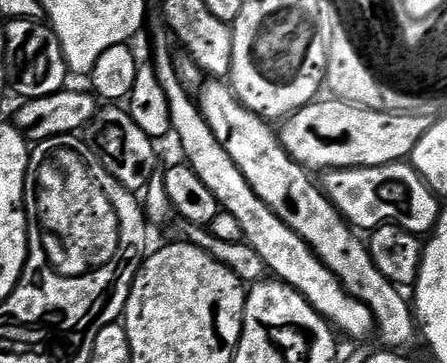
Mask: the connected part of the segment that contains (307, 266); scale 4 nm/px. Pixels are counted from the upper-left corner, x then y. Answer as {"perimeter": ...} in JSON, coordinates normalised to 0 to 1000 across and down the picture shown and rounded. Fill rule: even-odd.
{"perimeter":[[[336,44],[327,55],[327,88],[338,102],[342,129],[342,168],[338,185],[356,218],[365,256],[374,262],[376,295],[383,306],[385,364],[398,377],[412,441],[425,466],[436,471],[445,493],[461,507],[463,521],[481,537],[488,567],[506,587],[530,603],[550,667],[591,719],[595,738],[622,771],[669,802],[700,854],[725,873],[752,909],[761,906],[790,934],[817,934],[841,909],[841,884],[834,862],[810,829],[794,826],[765,791],[765,780],[729,730],[700,697],[700,686],[647,625],[577,540],[564,526],[553,493],[535,460],[526,457],[508,416],[481,383],[450,303],[405,234],[400,201],[391,185],[383,85],[362,44]]]}

